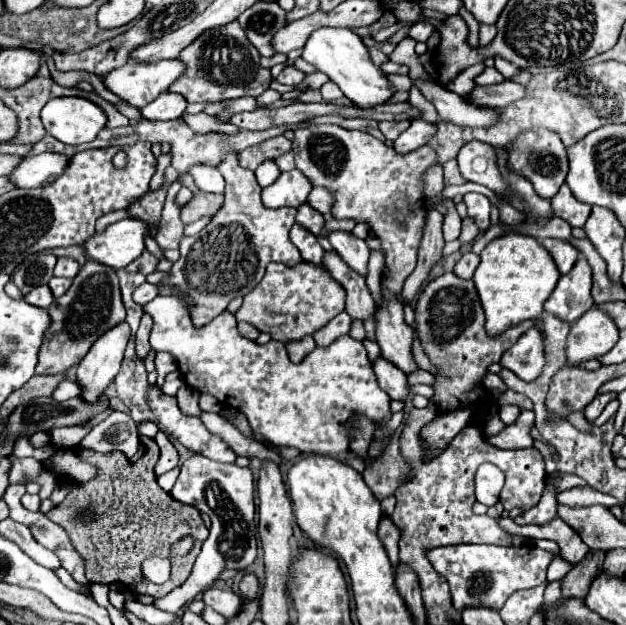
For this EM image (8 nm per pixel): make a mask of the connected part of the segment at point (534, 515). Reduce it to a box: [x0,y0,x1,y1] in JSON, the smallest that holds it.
[515,484,559,524]

